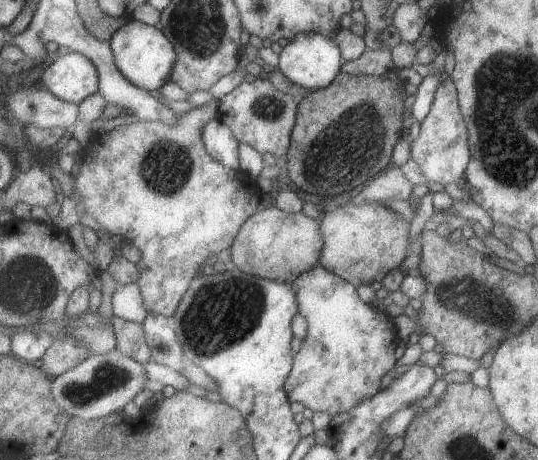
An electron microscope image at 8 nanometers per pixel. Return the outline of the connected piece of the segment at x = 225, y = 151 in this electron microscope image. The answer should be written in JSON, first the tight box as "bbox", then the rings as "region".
{"bbox":[204,117,242,169],"region":[[[217,117],[205,124],[204,138],[213,157],[230,168],[242,169],[240,139],[223,120]]]}

